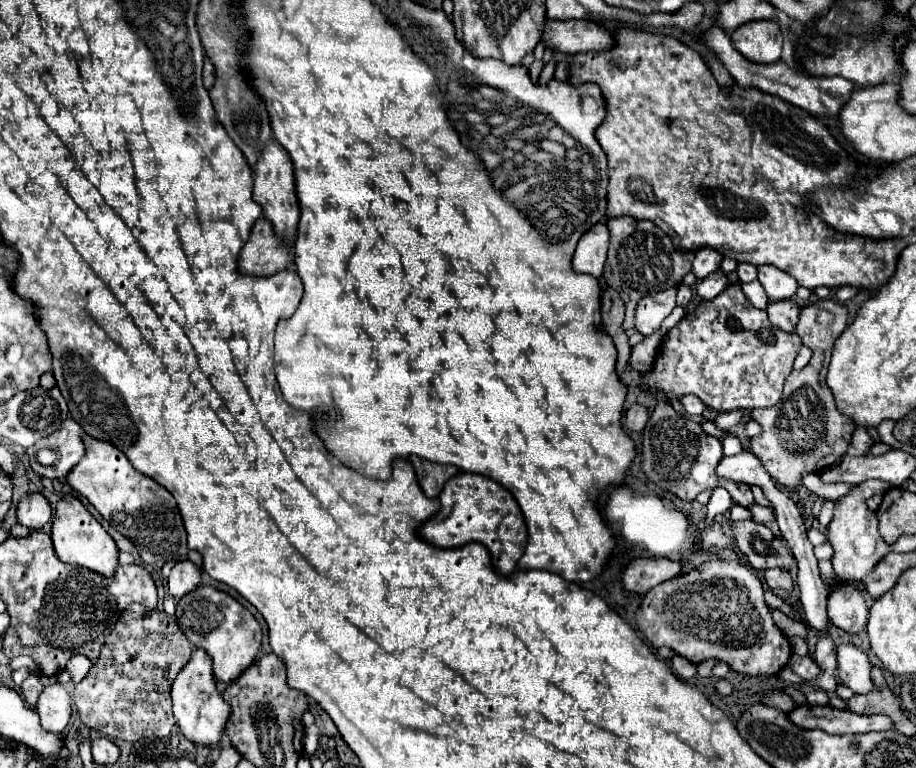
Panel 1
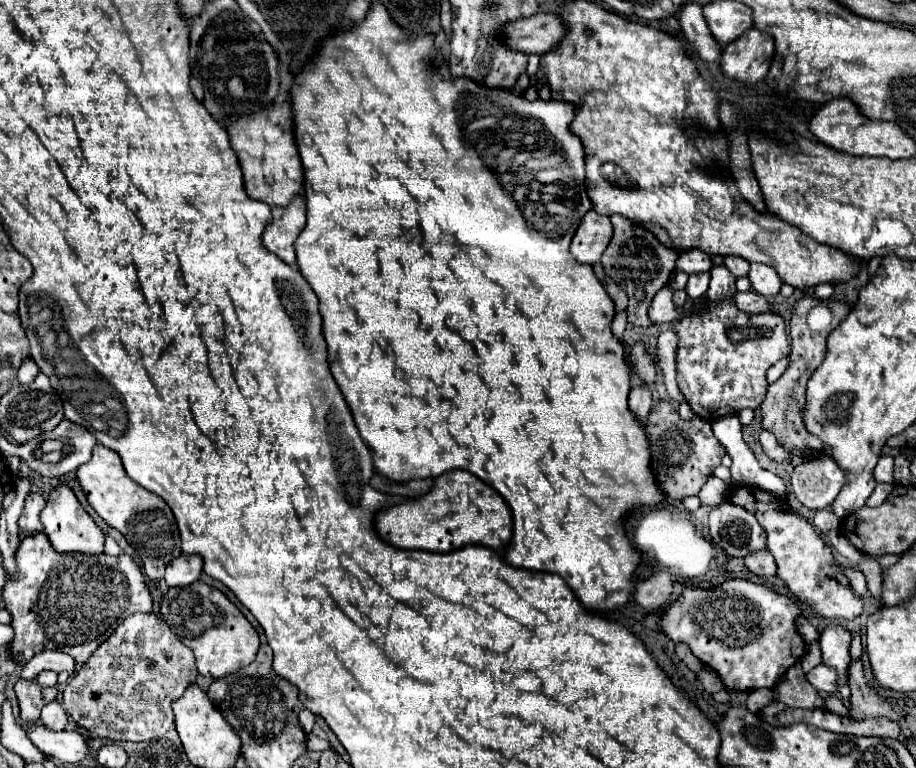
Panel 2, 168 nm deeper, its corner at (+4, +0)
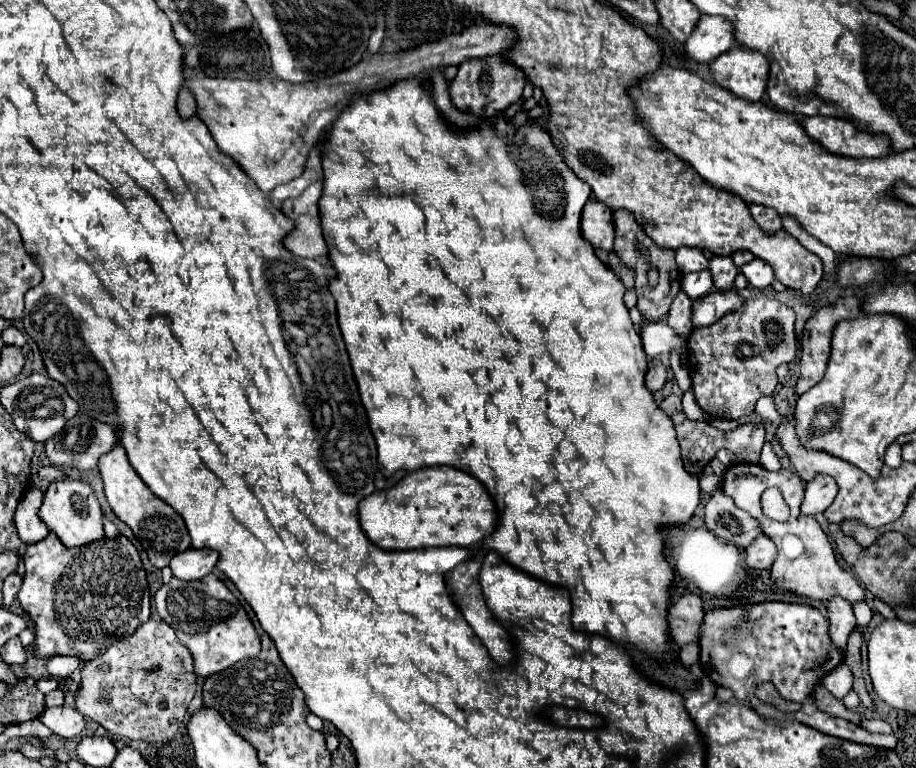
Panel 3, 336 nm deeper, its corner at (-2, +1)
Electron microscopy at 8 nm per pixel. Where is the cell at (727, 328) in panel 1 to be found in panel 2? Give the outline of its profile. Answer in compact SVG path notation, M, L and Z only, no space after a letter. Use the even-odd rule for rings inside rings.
M712 266L710 274L712 280L706 292L706 308L670 324L670 330L678 334L678 352L676 352L678 388L686 396L696 416L704 418L706 422L712 422L722 412L738 412L742 408L756 410L766 398L768 368L774 366L778 360L790 356L790 342L786 336L784 320L778 314L746 314L738 310L734 302L736 276L730 276L730 272L724 266Z

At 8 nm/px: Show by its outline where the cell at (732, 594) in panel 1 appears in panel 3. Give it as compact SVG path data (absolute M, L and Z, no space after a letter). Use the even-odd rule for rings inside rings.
M772 601L760 605L742 605L732 609L708 611L700 631L700 665L716 685L732 689L738 701L748 703L762 717L784 715L786 719L804 723L816 731L822 731L824 735L832 735L860 745L894 749L894 735L868 733L858 725L852 725L844 719L836 719L818 709L810 689L814 689L824 679L824 673L830 673L844 661L842 651L830 639L828 627L828 619L816 607L796 603ZM764 681L774 683L784 699L802 703L802 709L794 715L780 713L772 705L766 705L760 699L756 699L756 683Z

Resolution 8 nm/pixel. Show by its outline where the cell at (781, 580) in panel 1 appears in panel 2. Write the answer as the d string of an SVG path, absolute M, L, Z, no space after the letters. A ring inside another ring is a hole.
M764 550L764 552L752 552L750 556L744 558L744 564L756 576L764 576L764 578L776 576L776 564L774 564L774 558L770 556L768 550Z

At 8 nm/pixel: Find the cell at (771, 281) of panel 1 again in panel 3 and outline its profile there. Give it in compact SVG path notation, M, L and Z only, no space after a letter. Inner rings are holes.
M754 257L750 263L746 263L744 267L740 267L740 273L748 279L748 283L752 285L752 287L756 287L756 289L766 289L766 287L770 287L770 283L774 281L774 271L772 271L772 267L766 263L766 261L762 261L762 259L758 259L758 257Z

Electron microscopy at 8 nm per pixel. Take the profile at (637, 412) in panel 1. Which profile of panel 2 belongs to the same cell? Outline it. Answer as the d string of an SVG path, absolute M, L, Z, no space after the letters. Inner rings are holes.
M642 384L640 388L632 388L630 390L630 398L628 398L628 406L630 406L630 412L634 412L634 416L638 416L636 420L640 424L646 422L648 418L648 412L652 408L652 392L646 384Z

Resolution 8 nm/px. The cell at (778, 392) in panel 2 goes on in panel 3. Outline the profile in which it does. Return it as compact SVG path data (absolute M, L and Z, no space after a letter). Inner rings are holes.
M846 297L840 299L838 303L834 303L834 307L822 307L812 319L806 321L804 327L804 335L802 335L802 355L800 355L800 379L796 385L796 393L804 393L810 387L814 387L826 373L826 363L830 357L830 339L832 339L832 331L836 327L836 323L840 321L850 321L856 319L860 315L860 299L858 297Z

